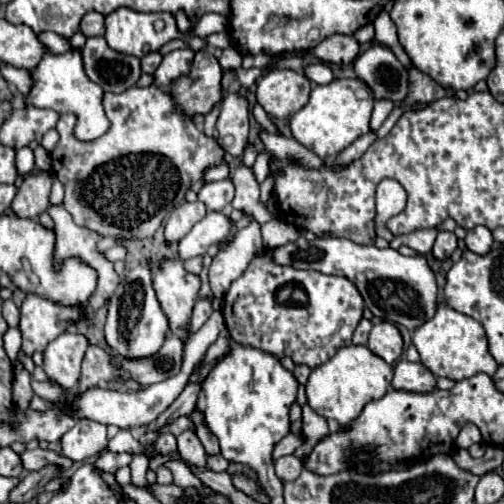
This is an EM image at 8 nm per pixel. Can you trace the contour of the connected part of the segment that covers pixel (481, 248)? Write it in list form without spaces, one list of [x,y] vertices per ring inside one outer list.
[[[475,226],[471,230],[467,230],[467,236],[465,236],[465,244],[471,252],[475,254],[487,254],[491,244],[493,244],[493,236],[491,236],[491,230],[487,230],[485,226]]]

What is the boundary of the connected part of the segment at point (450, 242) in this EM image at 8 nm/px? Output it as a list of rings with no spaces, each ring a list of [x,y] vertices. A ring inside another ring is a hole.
[[[439,232],[431,252],[435,260],[449,260],[455,248],[457,248],[457,236],[453,232]]]

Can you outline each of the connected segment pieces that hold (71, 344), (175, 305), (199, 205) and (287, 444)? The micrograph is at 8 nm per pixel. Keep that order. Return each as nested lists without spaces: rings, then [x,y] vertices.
[[[65,332],[55,338],[43,352],[43,370],[47,372],[49,380],[59,384],[63,390],[73,390],[81,376],[81,360],[87,346],[89,340],[83,334]]]
[[[163,260],[161,272],[153,278],[153,288],[161,310],[169,320],[171,334],[187,338],[191,328],[191,310],[199,294],[199,276],[187,274],[179,260]]]
[[[183,202],[181,206],[177,206],[167,224],[165,224],[165,240],[169,244],[179,242],[191,228],[195,222],[199,222],[199,218],[203,218],[207,214],[207,208],[203,206],[203,202]]]
[[[293,434],[285,436],[285,438],[275,446],[275,450],[273,450],[273,460],[281,458],[281,456],[287,456],[287,454],[293,454],[295,448],[301,446],[301,442],[303,442],[301,436],[293,436]]]

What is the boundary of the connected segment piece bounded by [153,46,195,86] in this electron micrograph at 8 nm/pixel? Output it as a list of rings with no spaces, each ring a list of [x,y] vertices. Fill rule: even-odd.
[[[189,46],[165,54],[159,70],[153,74],[155,82],[159,82],[159,86],[167,86],[171,78],[177,78],[179,74],[187,74],[193,58],[195,58],[195,52]]]

